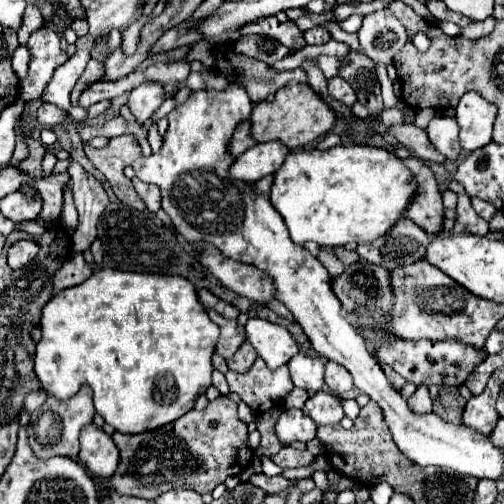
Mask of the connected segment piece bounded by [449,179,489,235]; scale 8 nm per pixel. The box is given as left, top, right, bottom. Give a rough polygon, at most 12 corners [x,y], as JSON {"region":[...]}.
{"region":[[451,181],[457,193],[457,223],[451,233],[487,235],[489,223],[471,207],[459,181]]}

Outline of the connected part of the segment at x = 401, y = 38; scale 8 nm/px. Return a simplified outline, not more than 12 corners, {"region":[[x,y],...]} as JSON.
{"region":[[389,9],[365,15],[357,35],[381,63],[409,41]]}

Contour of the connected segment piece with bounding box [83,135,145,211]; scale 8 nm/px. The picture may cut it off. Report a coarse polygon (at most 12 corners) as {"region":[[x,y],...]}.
{"region":[[133,135],[111,139],[105,147],[83,147],[89,161],[111,183],[115,197],[145,211],[123,169],[141,147]]}

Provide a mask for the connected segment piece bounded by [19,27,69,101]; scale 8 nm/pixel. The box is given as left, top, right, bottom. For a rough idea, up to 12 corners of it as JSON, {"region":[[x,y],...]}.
{"region":[[49,27],[33,31],[19,99],[39,99],[53,71],[69,59]]}

